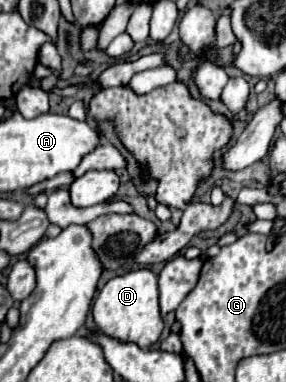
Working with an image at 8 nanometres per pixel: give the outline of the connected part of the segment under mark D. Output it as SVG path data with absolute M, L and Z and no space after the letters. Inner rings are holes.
M137 269L113 277L105 283L93 303L93 319L99 331L103 331L107 337L119 339L123 343L137 343L141 349L149 349L155 341L159 341L163 331L157 277L149 269Z

